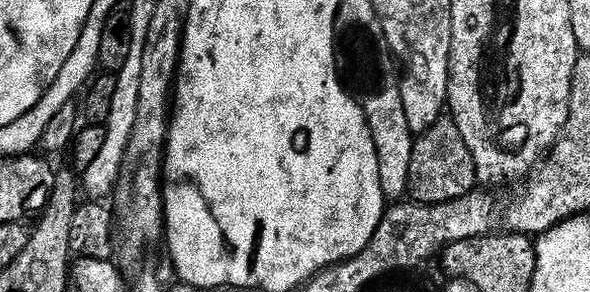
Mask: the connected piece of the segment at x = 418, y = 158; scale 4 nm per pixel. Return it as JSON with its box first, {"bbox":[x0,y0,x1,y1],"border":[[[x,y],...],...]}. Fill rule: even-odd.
{"bbox":[408,117,477,206],"border":[[[441,117],[415,140],[410,160],[408,190],[417,204],[440,206],[440,199],[455,198],[469,189],[477,190],[476,166],[458,133],[458,125],[450,117]]]}

